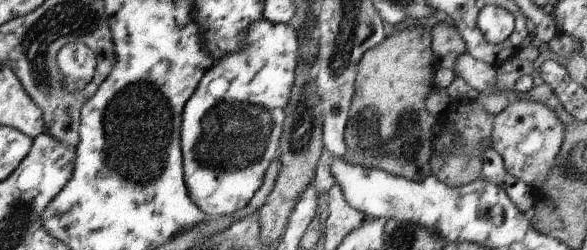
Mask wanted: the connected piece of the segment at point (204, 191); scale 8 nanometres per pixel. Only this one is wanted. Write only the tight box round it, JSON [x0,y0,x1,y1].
[183,18,298,218]

